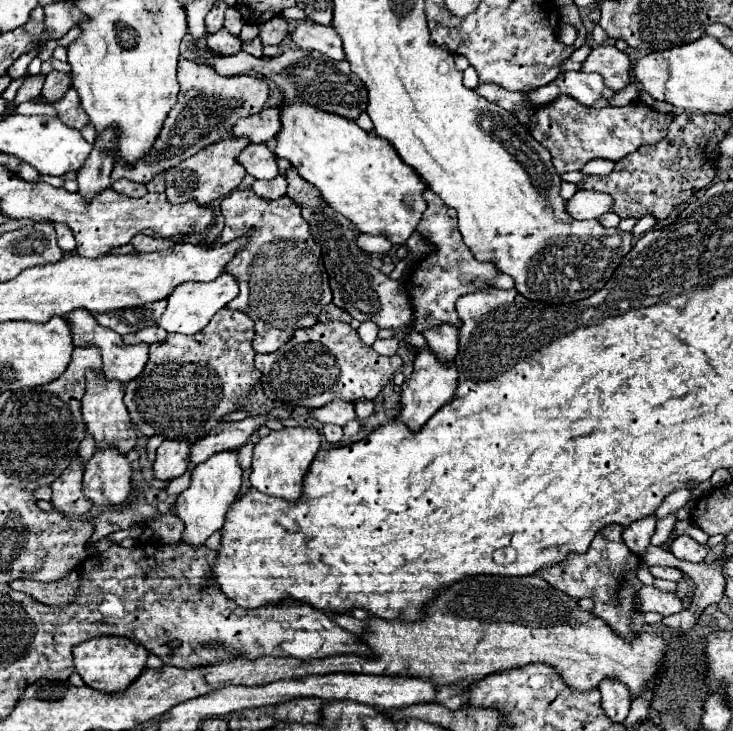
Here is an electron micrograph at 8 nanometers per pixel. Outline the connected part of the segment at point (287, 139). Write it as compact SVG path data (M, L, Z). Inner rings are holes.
M292 100L292 102L282 102L280 106L280 122L282 128L276 134L276 156L286 158L292 162L296 172L310 184L314 184L320 192L322 198L342 216L346 216L360 232L366 234L384 234L390 238L394 244L402 246L406 240L412 236L416 230L424 210L426 210L426 200L424 200L424 188L428 184L420 178L418 172L412 170L412 166L404 164L400 160L398 152L388 144L388 140L380 136L372 136L370 132L362 130L356 122L346 120L342 116L324 112L312 104L304 104L304 100Z

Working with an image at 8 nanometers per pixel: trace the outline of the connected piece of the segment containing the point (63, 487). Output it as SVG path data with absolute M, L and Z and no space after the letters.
M74 456L72 464L52 482L52 504L64 514L86 514L92 508L92 502L82 492L82 472L84 464Z

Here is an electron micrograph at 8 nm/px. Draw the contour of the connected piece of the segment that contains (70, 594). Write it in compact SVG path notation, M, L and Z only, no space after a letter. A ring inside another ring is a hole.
M68 572L68 576L64 580L56 580L56 582L16 580L16 582L10 582L10 588L26 592L26 594L34 596L38 602L46 604L46 606L64 608L64 606L76 602L78 584L80 584L78 572Z

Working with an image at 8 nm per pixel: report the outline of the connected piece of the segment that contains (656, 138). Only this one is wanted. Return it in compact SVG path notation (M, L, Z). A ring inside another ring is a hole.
M560 96L552 104L532 114L530 134L552 154L552 162L558 174L582 170L588 160L608 158L612 162L638 150L644 144L656 144L666 136L666 126L672 114L662 114L642 102L632 102L624 108L590 108L568 96Z

